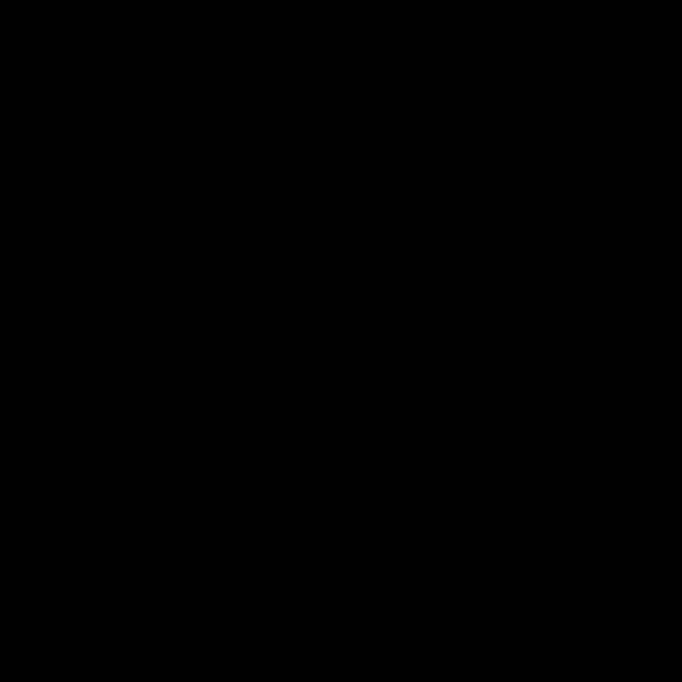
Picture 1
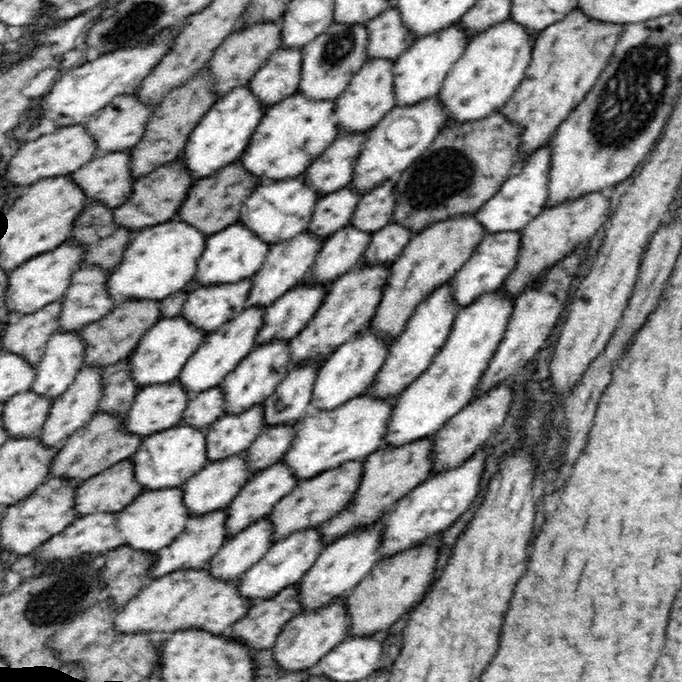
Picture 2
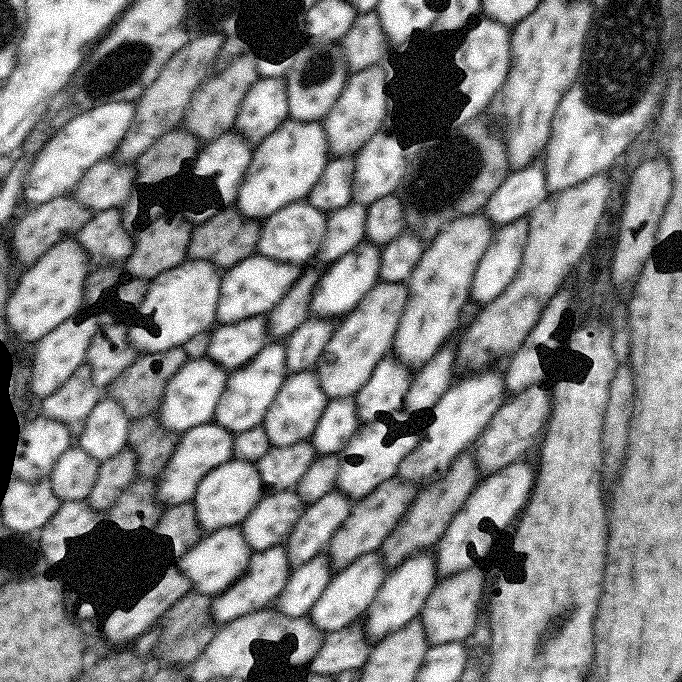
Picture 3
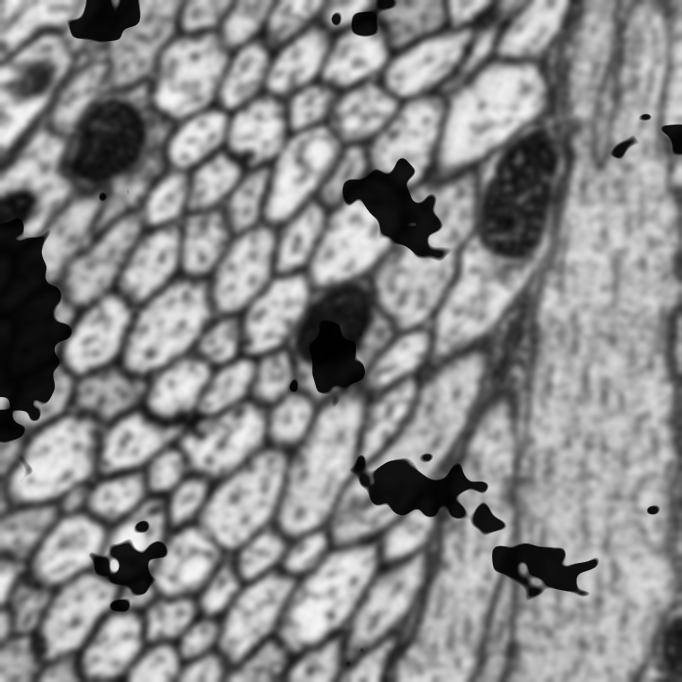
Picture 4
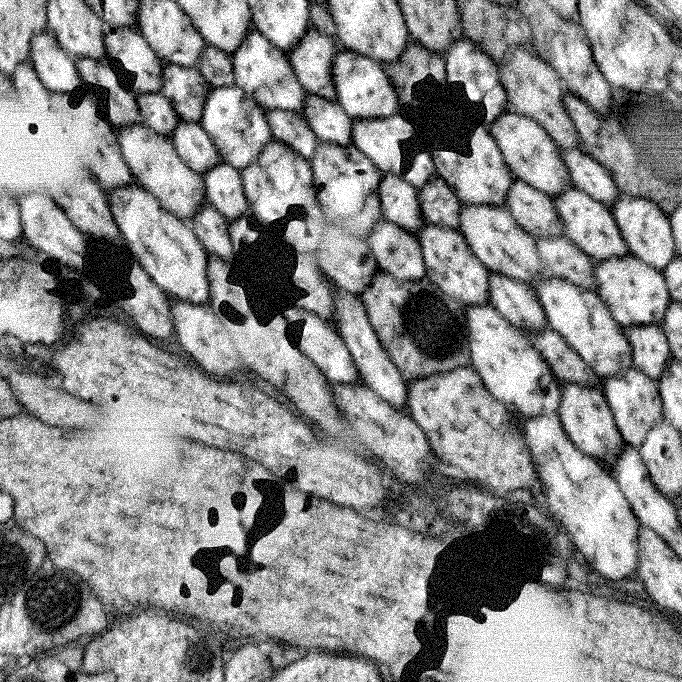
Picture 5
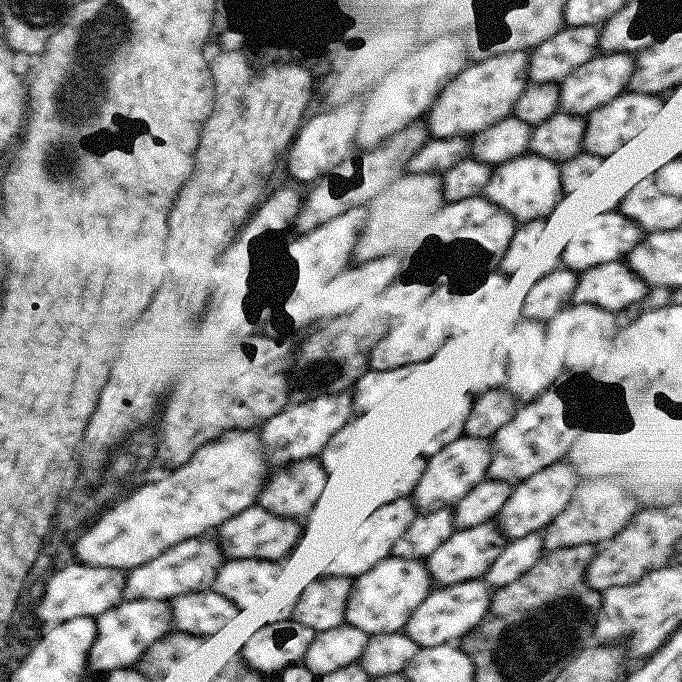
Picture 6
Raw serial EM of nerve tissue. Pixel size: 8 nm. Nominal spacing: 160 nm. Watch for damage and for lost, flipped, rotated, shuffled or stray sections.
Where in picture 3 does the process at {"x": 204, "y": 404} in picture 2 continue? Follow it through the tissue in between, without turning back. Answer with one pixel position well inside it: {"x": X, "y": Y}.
{"x": 252, "y": 445}

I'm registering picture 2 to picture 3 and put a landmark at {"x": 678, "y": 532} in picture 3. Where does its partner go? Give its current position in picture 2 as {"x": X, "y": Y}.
{"x": 595, "y": 585}

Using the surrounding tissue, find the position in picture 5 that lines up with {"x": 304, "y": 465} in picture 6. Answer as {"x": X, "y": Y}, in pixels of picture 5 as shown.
{"x": 512, "y": 330}

